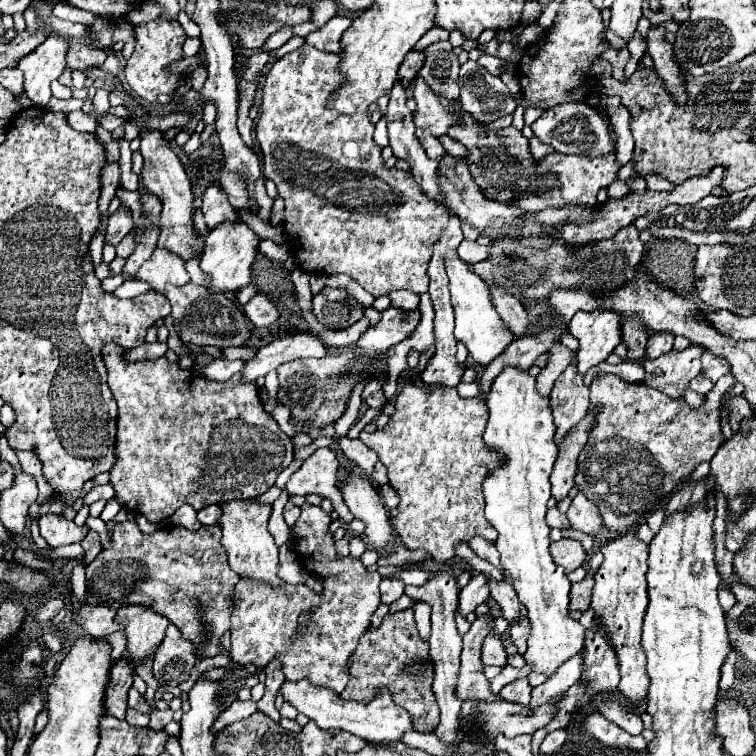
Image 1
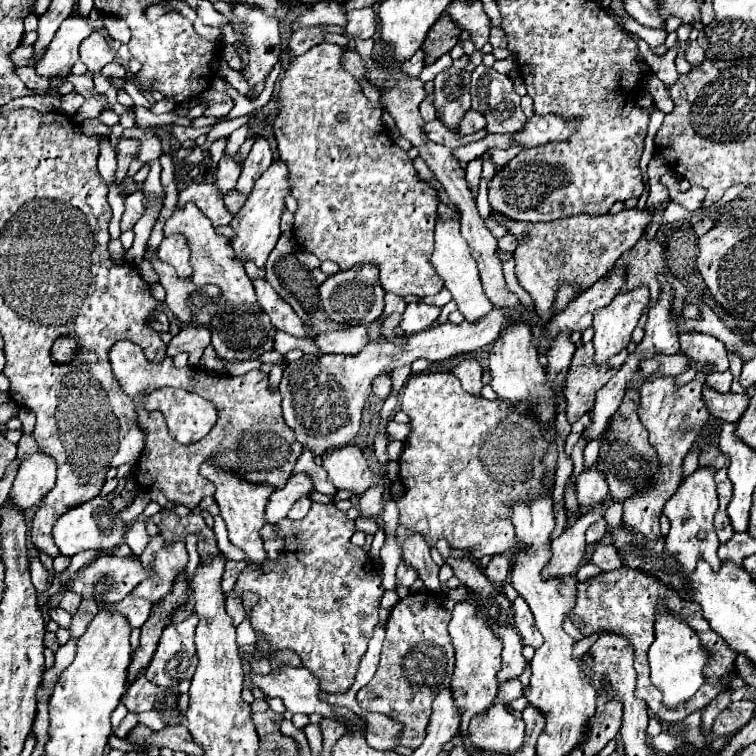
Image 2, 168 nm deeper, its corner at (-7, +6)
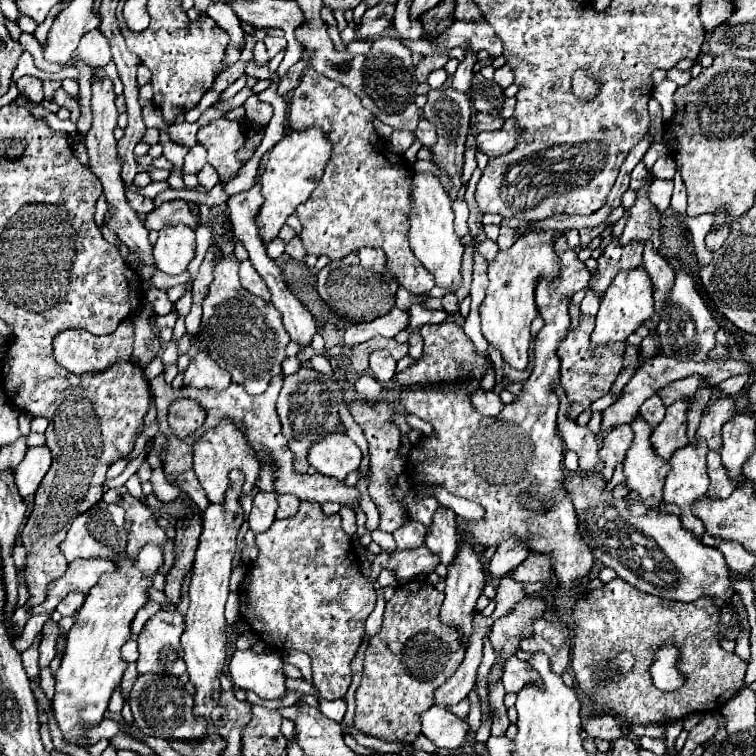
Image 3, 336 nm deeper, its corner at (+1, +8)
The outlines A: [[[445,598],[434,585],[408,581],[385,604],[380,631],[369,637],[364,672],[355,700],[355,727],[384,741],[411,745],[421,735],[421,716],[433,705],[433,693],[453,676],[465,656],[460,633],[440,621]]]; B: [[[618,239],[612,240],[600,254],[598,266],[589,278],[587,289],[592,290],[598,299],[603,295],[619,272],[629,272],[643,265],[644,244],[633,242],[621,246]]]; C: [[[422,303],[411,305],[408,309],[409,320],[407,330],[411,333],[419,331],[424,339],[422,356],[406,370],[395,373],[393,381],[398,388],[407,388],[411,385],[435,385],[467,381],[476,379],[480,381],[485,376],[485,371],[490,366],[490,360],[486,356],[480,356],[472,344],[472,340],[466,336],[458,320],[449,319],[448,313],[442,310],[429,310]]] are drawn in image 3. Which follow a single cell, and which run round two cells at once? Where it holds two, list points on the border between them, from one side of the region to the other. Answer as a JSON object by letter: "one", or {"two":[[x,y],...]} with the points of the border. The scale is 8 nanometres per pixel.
{"A":"one","B":"one","C":{"two":[[448,319],[439,323],[425,324],[418,330]]}}

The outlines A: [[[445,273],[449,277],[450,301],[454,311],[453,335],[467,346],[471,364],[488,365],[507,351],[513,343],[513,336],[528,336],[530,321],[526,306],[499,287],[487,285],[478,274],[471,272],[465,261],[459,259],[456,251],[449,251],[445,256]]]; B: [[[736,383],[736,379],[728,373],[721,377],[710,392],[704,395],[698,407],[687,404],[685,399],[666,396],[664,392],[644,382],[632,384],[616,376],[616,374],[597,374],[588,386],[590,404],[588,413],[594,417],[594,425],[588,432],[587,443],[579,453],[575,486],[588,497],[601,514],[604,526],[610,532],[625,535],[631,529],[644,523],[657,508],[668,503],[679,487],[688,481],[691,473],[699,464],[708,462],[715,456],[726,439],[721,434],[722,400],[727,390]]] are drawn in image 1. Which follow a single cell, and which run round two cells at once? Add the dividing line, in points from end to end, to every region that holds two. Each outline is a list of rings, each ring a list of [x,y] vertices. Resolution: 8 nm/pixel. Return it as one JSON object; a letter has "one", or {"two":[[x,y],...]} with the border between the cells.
{"A":{"two":[[491,286],[489,289],[492,304],[514,335]]},"B":"one"}

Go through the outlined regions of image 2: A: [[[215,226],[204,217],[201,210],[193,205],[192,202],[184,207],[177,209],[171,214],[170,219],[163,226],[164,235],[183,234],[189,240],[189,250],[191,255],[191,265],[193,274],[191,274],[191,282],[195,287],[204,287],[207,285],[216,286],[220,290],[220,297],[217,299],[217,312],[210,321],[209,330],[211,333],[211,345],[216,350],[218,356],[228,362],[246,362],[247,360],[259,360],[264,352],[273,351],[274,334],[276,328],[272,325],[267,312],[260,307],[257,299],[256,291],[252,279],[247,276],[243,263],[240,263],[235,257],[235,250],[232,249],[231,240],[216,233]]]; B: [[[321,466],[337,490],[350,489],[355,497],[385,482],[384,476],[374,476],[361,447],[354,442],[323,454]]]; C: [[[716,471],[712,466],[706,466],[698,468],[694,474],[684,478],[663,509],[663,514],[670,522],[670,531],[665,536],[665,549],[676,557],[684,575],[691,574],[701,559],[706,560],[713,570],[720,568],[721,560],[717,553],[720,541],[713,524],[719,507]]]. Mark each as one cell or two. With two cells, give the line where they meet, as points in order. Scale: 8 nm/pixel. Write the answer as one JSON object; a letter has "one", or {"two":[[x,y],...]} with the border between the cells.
{"A":"one","B":"one","C":"one"}

